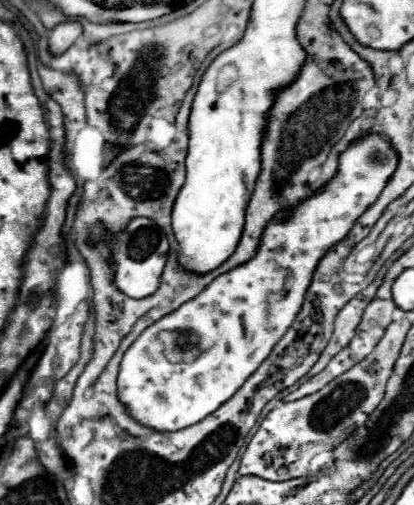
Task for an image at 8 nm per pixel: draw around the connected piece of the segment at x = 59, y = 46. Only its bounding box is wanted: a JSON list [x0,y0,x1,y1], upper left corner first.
[49,21,83,55]

